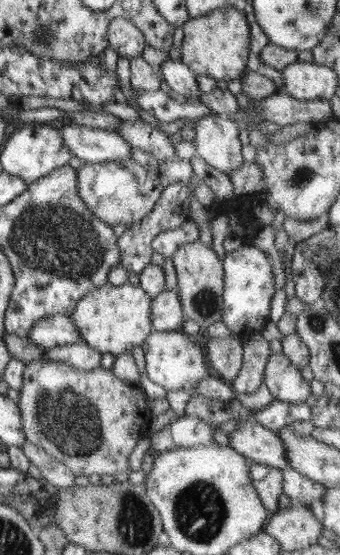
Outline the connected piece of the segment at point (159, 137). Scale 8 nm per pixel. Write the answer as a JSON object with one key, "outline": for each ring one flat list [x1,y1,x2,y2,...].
{"outline":[[142,119,136,121,121,120,117,131,132,147,138,147,157,160,175,159,175,145,170,142,166,132,152,127]]}

